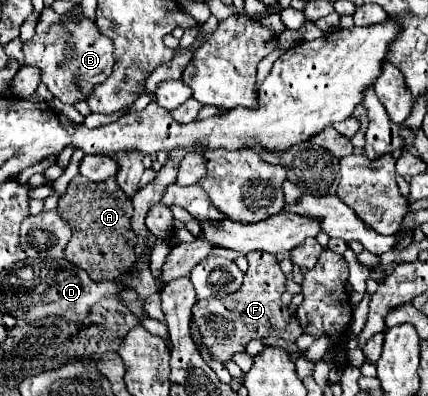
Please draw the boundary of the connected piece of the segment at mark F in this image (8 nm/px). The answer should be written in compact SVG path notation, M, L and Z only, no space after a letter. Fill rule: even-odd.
M253 251L247 255L247 261L249 269L237 293L231 293L223 299L197 301L197 305L193 307L193 323L199 327L203 343L209 347L213 359L217 361L231 359L235 353L243 351L251 339L275 337L275 339L297 341L297 337L303 333L295 315L291 315L289 309L281 303L287 277L279 267L277 257L271 253Z

